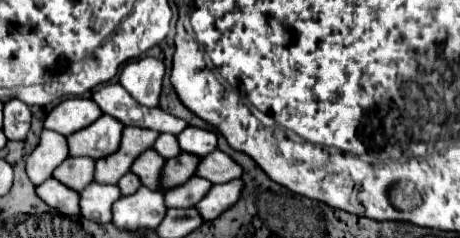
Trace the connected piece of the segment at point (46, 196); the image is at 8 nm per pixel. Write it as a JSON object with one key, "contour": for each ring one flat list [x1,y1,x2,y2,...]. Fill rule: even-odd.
{"contour":[[50,177,42,185,38,185,36,193,42,201,46,201,48,205,52,205,54,209,58,209,64,215,78,215,80,213,80,195,74,189,64,187,54,177]]}

